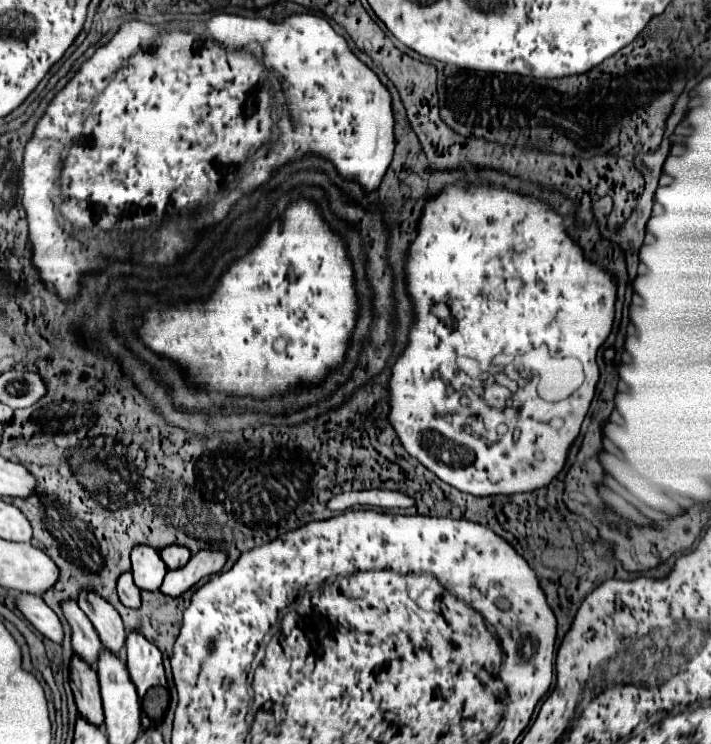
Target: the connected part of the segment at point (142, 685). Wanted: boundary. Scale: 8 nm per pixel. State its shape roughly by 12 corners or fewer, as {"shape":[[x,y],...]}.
{"shape":[[127,632],[127,668],[143,698],[165,680],[161,652]]}

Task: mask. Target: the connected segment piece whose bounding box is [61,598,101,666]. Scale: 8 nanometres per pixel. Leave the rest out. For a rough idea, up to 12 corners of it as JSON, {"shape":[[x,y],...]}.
{"shape":[[61,600],[73,650],[95,664],[101,640],[77,600]]}

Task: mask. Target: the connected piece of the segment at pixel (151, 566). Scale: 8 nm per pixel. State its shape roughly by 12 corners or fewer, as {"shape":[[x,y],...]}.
{"shape":[[135,546],[131,572],[137,588],[155,592],[167,574],[159,552]]}

